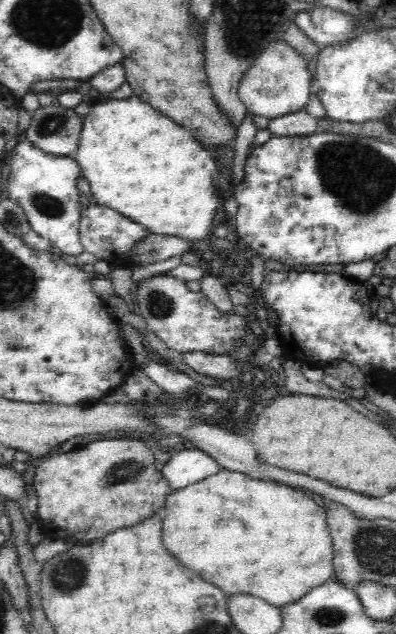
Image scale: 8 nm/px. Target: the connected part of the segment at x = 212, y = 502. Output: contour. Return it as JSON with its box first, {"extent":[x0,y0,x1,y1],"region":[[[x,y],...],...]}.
{"extent":[162,468,334,608],"region":[[[220,468],[215,475],[209,475],[207,479],[201,479],[199,483],[192,483],[188,487],[171,492],[163,505],[162,516],[162,541],[165,543],[165,547],[179,559],[181,565],[185,565],[191,571],[197,571],[203,579],[217,585],[226,595],[239,595],[239,593],[241,595],[252,595],[279,608],[284,604],[295,603],[303,595],[307,595],[308,591],[314,587],[319,587],[319,584],[323,584],[334,577],[334,549],[325,510],[313,498],[305,495],[302,490],[293,489],[284,484],[271,483],[271,481],[253,479],[243,472],[227,471]]]}

